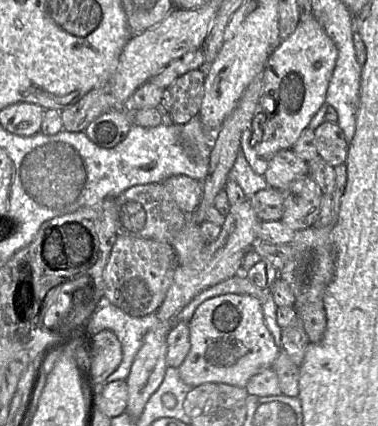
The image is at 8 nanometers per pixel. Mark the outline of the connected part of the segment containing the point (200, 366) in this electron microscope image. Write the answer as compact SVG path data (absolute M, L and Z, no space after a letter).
M246 293L223 294L203 302L189 322L190 350L178 367L181 379L192 388L204 383L225 383L245 387L255 374L273 365L279 354L274 337L266 326L261 300Z

